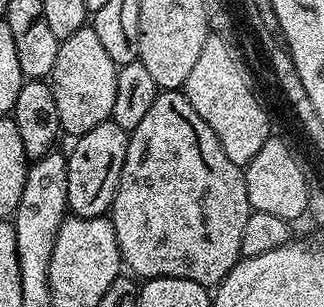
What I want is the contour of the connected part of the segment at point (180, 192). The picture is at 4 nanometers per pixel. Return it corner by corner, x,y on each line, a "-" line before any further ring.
160,91
157,94
154,103
150,106
150,111
146,112
142,121
130,131
128,147
126,163
122,167
120,176
120,186
116,189
110,210
110,220
118,239
121,262
127,268
129,265
133,269
131,272
140,279
173,277
174,279
190,279
205,287
219,285
225,275
236,266
237,261
241,260
242,230
246,228
246,219
254,211
250,199
246,195
244,169
230,163
230,158
226,155
226,151
222,151
222,143
218,143
214,131
210,131
210,127
206,127
206,123
202,123
202,115
198,115
198,111
194,111
194,107
190,107
190,103
180,91

